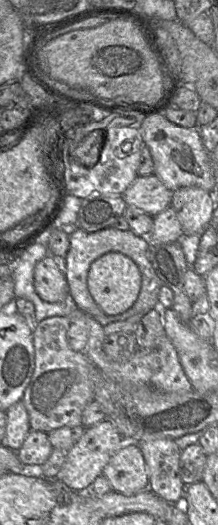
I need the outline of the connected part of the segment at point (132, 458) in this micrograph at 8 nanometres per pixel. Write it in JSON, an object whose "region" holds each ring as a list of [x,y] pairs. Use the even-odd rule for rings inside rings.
{"region":[[[127,442],[116,452],[104,467],[102,475],[110,482],[114,491],[132,495],[149,487],[149,475],[142,452],[136,442]]]}

